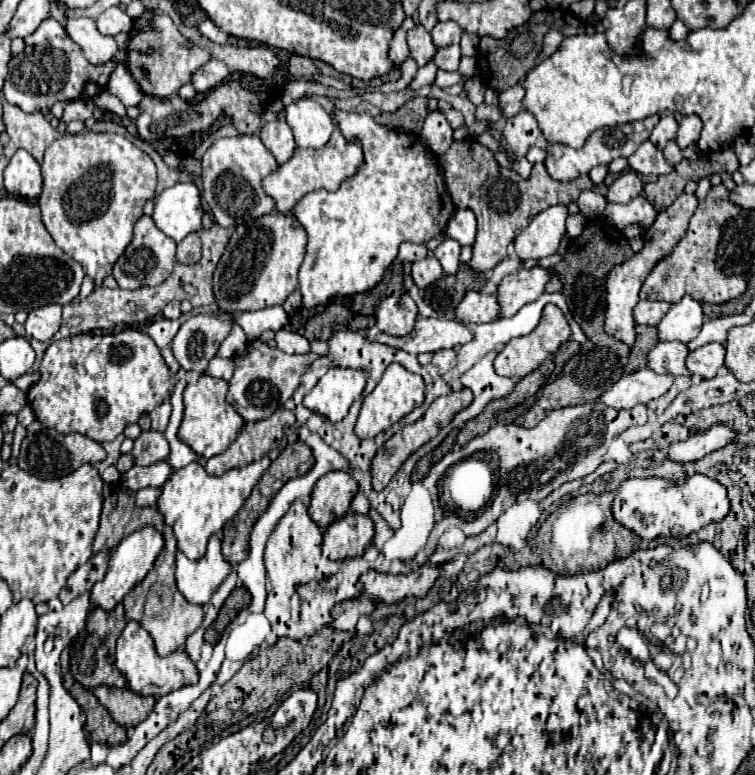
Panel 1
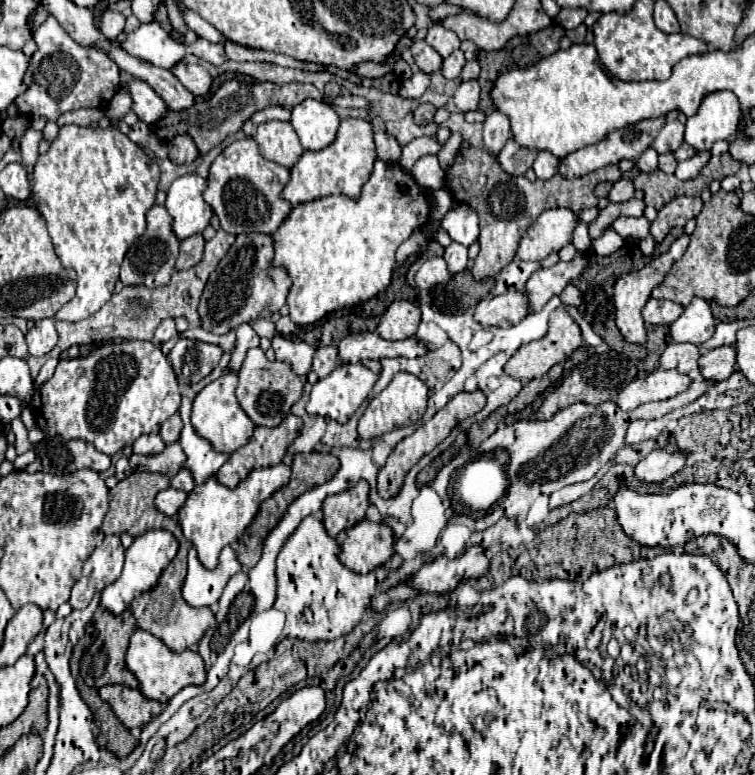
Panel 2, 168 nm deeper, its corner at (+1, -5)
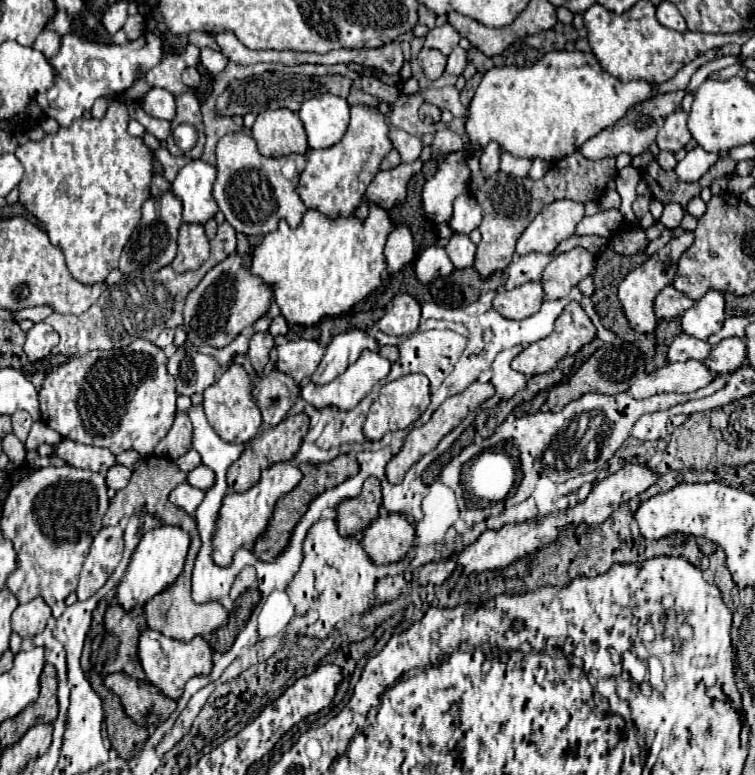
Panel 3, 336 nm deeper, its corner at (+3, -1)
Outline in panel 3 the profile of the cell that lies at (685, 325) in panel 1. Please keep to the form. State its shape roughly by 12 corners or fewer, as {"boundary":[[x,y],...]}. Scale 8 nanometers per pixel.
{"boundary":[[709,290],[681,316],[685,334],[707,340],[725,320],[723,292]]}

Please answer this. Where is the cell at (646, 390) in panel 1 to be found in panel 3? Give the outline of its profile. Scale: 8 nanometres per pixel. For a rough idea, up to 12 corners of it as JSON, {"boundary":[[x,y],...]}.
{"boundary":[[675,362],[637,378],[627,392],[695,392],[715,376],[703,362]]}

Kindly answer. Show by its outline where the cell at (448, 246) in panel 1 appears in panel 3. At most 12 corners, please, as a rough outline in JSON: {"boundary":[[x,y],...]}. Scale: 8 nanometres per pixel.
{"boundary":[[453,234],[445,246],[455,268],[473,266],[475,244]]}

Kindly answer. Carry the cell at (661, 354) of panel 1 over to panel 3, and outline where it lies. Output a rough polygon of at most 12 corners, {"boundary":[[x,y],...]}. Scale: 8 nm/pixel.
{"boundary":[[679,334],[667,352],[669,362],[705,360],[711,346]]}

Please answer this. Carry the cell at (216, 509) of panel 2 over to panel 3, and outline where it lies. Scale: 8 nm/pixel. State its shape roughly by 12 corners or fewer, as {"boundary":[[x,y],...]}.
{"boundary":[[277,462],[245,492],[227,492],[211,558],[229,566],[251,548],[275,502],[303,478],[293,462]]}

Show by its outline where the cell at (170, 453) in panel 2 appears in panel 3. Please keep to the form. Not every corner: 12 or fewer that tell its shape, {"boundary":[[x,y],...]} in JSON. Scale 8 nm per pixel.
{"boundary":[[195,450],[175,458],[179,470],[189,472],[201,464]]}

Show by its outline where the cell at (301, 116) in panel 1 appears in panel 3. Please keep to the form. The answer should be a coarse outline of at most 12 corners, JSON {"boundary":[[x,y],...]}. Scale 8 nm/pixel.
{"boundary":[[345,98],[305,100],[299,118],[309,148],[337,144],[349,124]]}

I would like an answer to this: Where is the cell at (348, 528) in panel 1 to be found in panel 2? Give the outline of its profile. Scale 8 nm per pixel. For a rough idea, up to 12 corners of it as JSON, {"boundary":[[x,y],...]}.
{"boundary":[[361,520],[341,542],[341,562],[357,574],[395,552],[393,528]]}

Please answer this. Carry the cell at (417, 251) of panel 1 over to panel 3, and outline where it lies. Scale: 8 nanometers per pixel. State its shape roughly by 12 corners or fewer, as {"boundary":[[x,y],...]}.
{"boundary":[[395,226],[385,246],[387,270],[413,260],[413,236]]}

